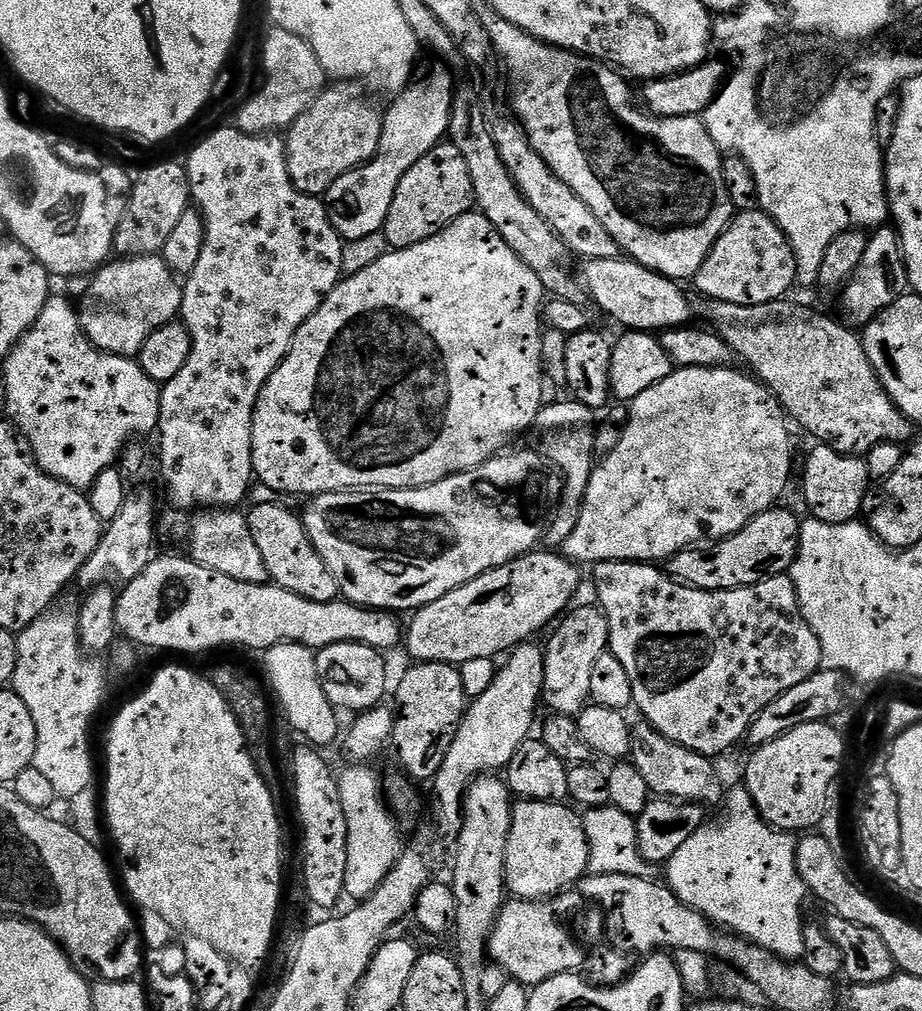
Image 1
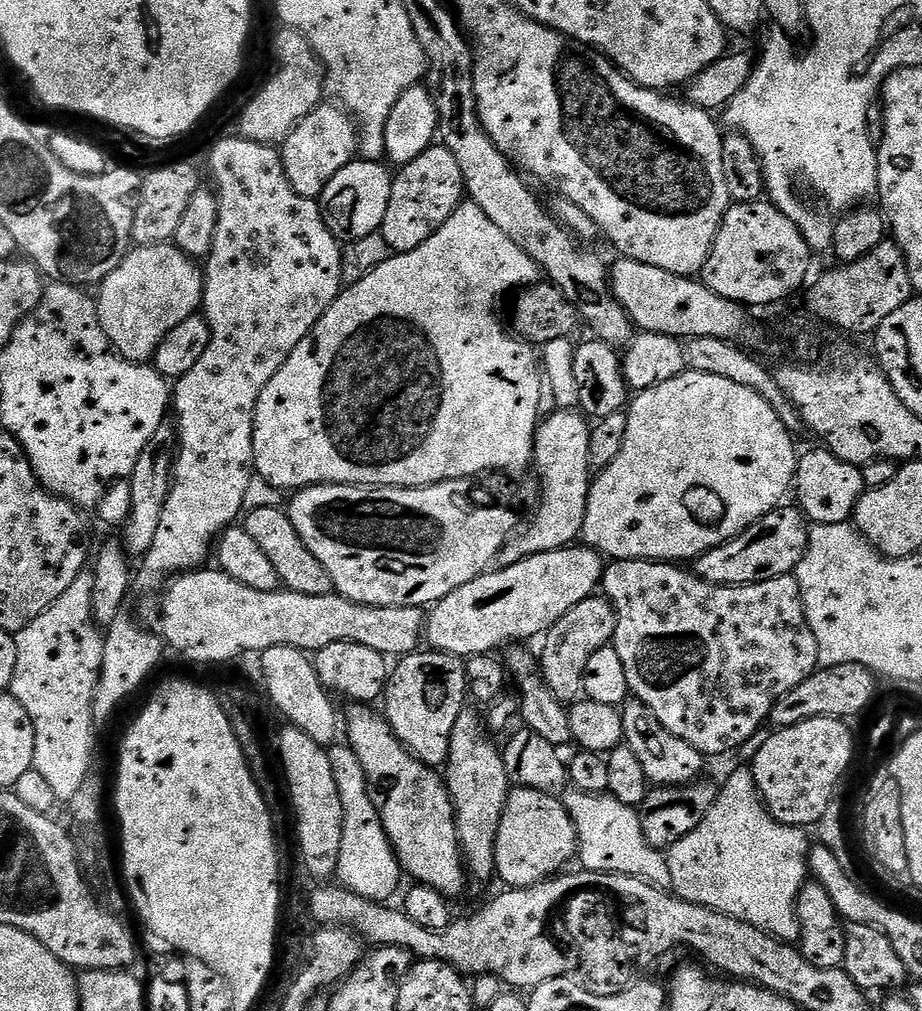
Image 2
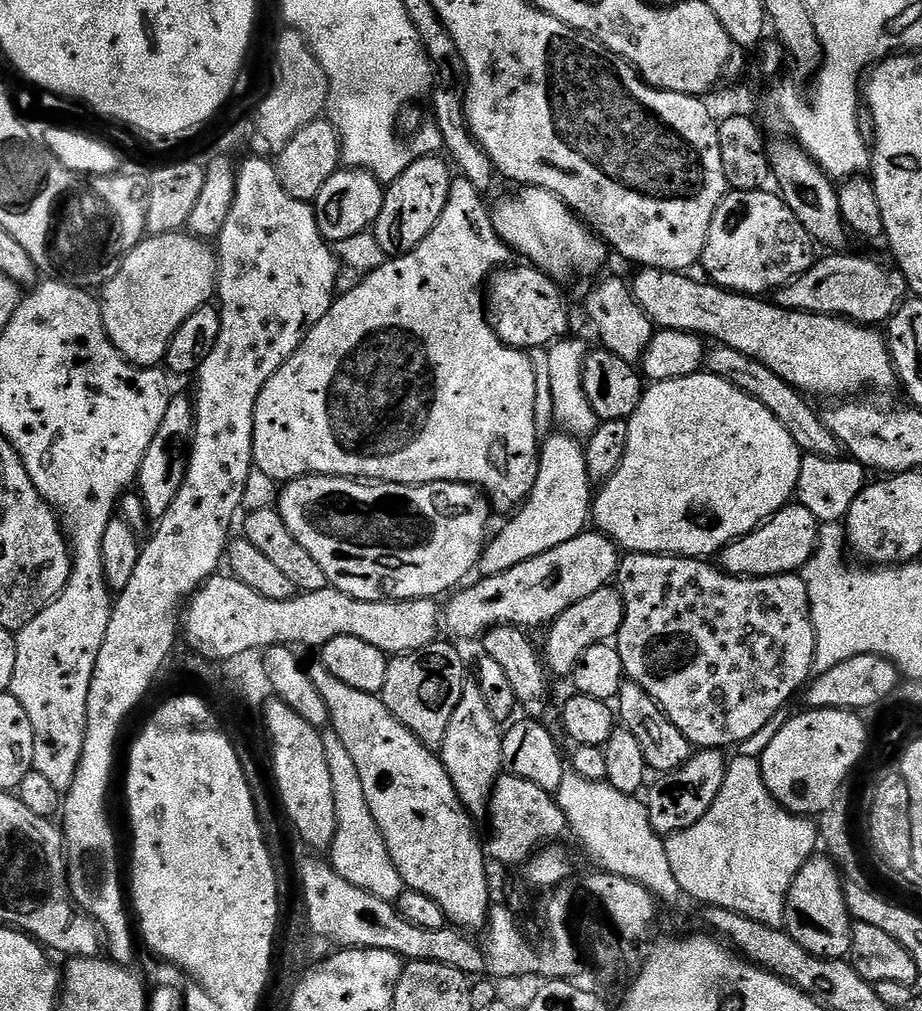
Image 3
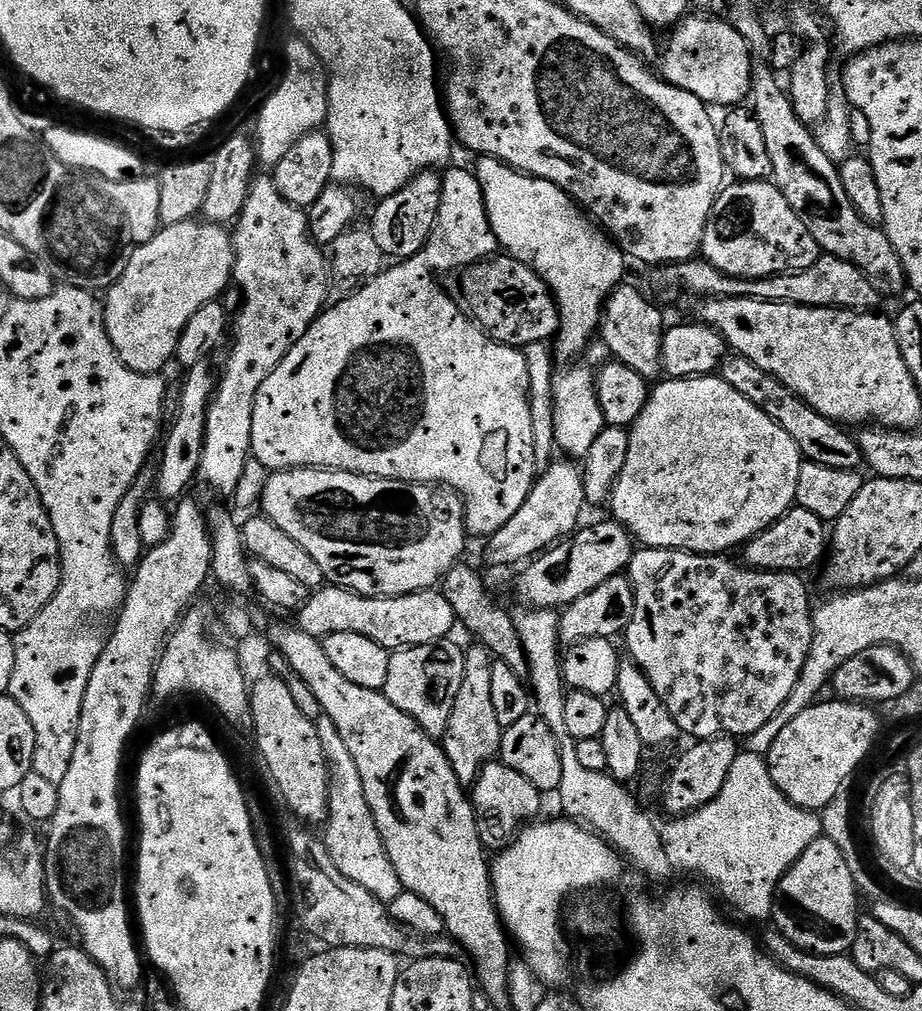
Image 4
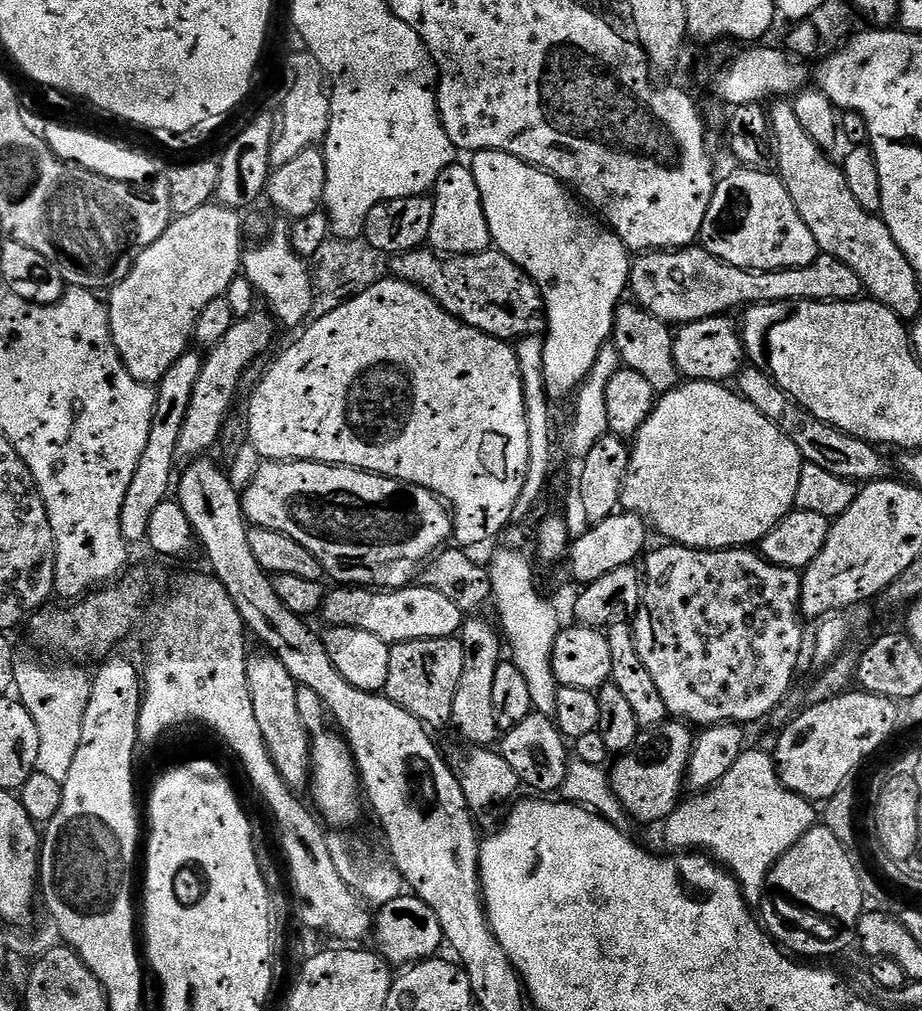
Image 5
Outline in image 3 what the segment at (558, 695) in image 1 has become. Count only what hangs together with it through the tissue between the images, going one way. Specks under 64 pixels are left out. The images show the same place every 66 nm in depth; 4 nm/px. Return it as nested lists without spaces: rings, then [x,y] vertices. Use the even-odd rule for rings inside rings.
[[[609,586],[602,590],[594,590],[594,594],[582,598],[582,602],[574,602],[570,610],[566,610],[556,620],[552,621],[547,629],[548,637],[542,644],[542,660],[547,671],[553,677],[571,677],[572,671],[576,669],[576,663],[590,650],[590,646],[611,641],[620,632],[624,621],[624,599],[620,589]]]

